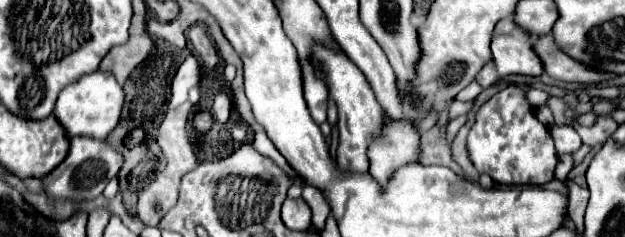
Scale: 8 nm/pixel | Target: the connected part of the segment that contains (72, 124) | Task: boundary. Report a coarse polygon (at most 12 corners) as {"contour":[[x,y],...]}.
{"contour":[[94,71],[58,95],[54,115],[70,137],[106,139],[124,89]]}

